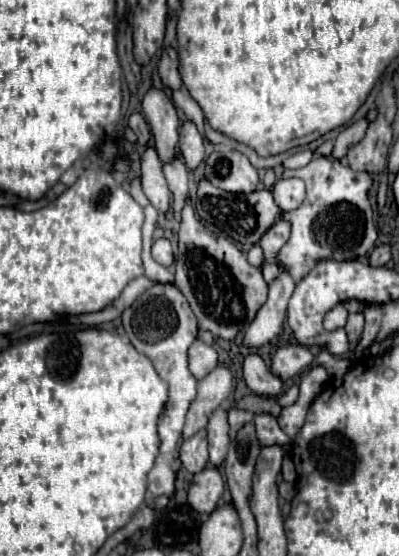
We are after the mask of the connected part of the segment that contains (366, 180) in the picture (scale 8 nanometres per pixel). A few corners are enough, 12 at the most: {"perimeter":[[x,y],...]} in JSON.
{"perimeter":[[333,156],[285,170],[307,186],[277,254],[295,282],[375,248],[373,178]]}

